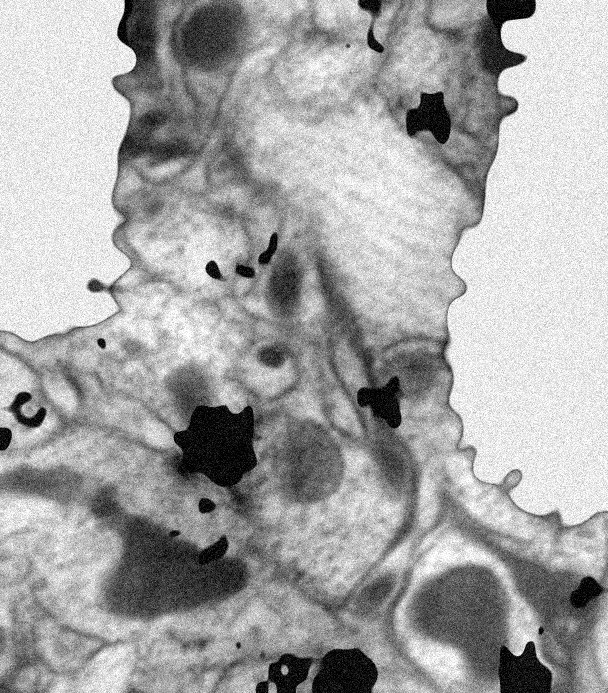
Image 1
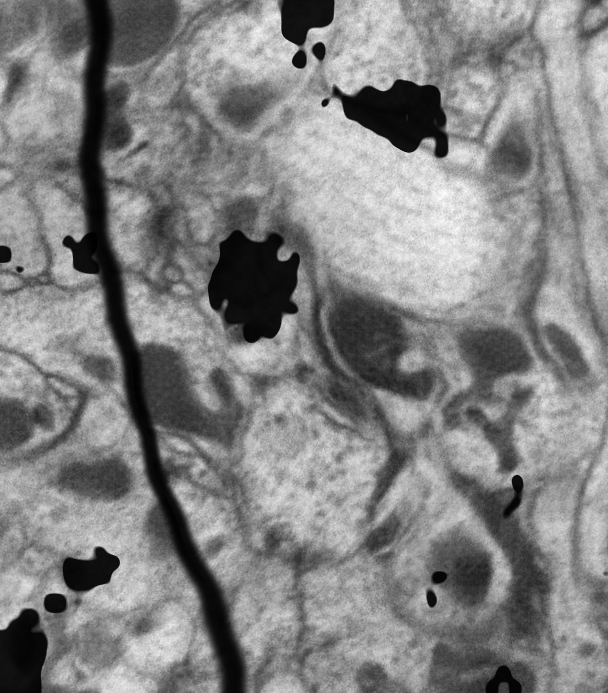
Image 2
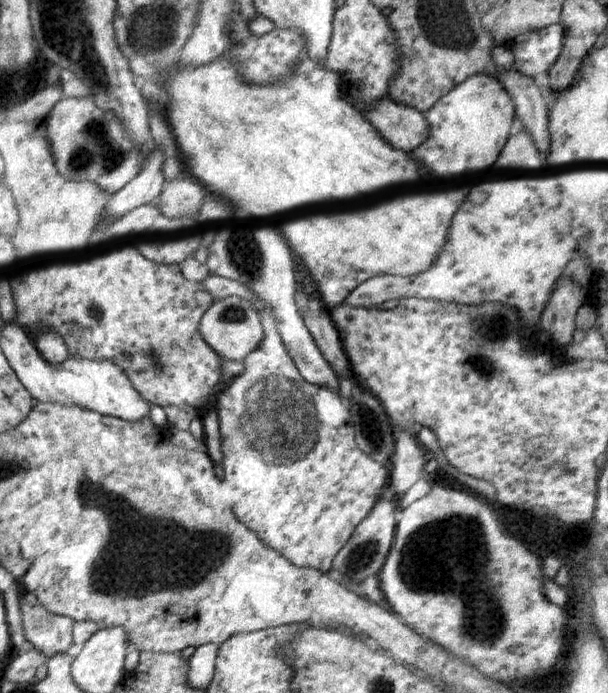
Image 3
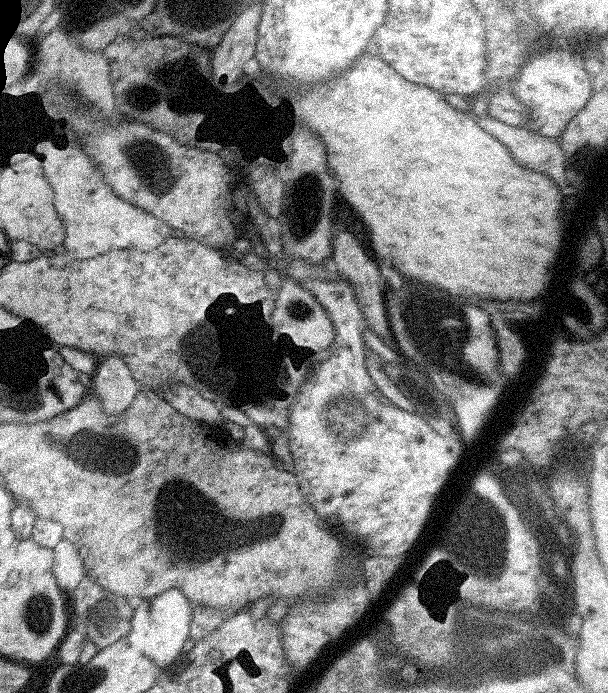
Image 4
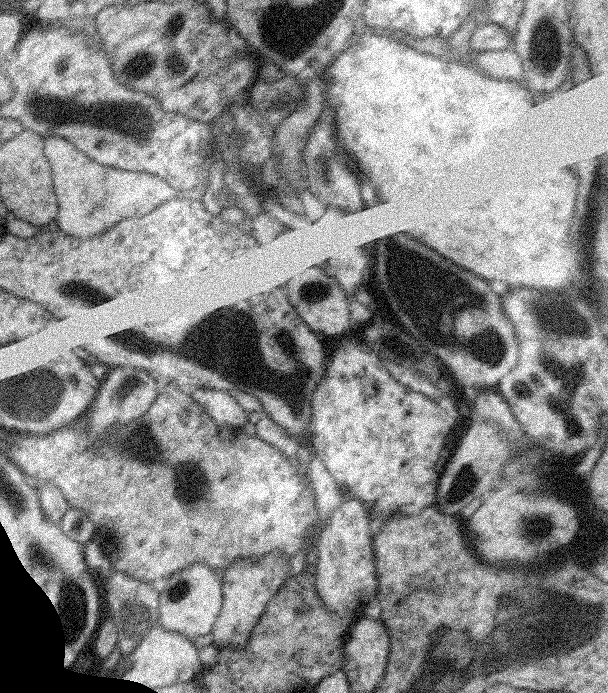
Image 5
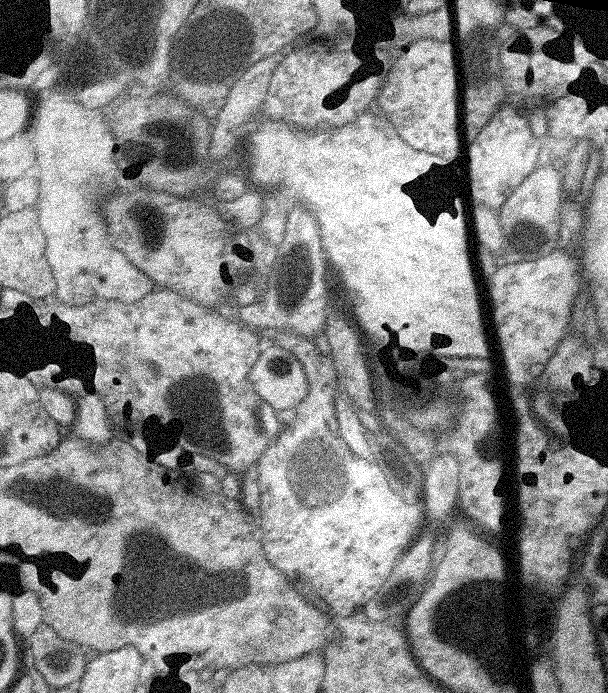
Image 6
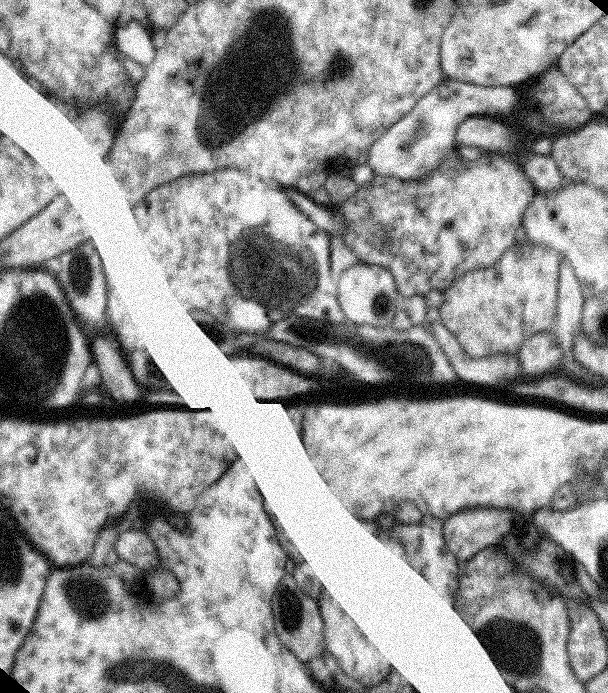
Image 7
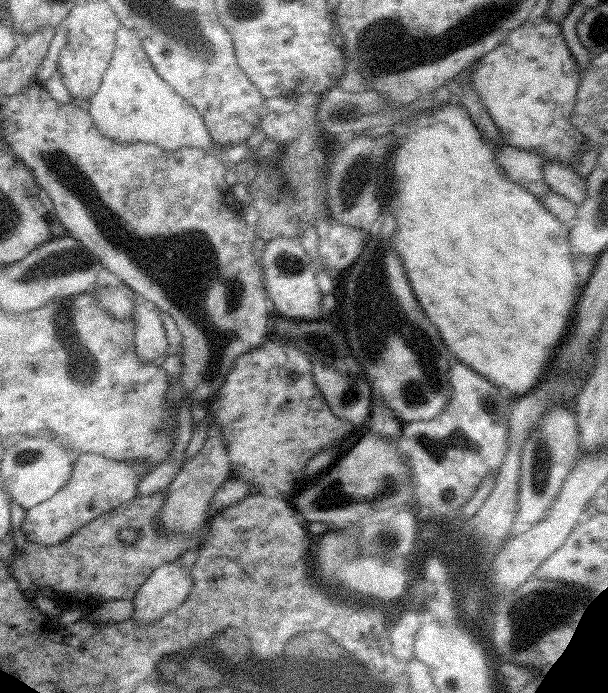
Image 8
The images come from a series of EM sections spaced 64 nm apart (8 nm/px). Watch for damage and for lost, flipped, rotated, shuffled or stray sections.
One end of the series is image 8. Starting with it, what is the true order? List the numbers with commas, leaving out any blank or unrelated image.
8, 5, 2, 4, 6, 1, 3, 7

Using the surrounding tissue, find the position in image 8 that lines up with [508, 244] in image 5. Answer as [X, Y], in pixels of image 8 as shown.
[474, 312]

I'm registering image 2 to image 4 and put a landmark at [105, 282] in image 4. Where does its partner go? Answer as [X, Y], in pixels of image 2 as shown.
[92, 308]

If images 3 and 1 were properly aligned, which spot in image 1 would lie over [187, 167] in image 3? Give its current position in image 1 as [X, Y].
[231, 169]

